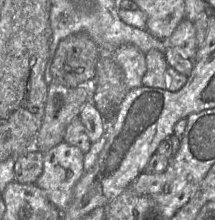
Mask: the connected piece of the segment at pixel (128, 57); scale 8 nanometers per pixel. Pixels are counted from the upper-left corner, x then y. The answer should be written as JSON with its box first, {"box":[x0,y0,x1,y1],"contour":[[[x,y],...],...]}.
{"box":[111,44,146,88],"contour":[[[123,44],[111,54],[121,68],[126,88],[142,86],[142,78],[146,72],[145,55],[132,44]]]}

